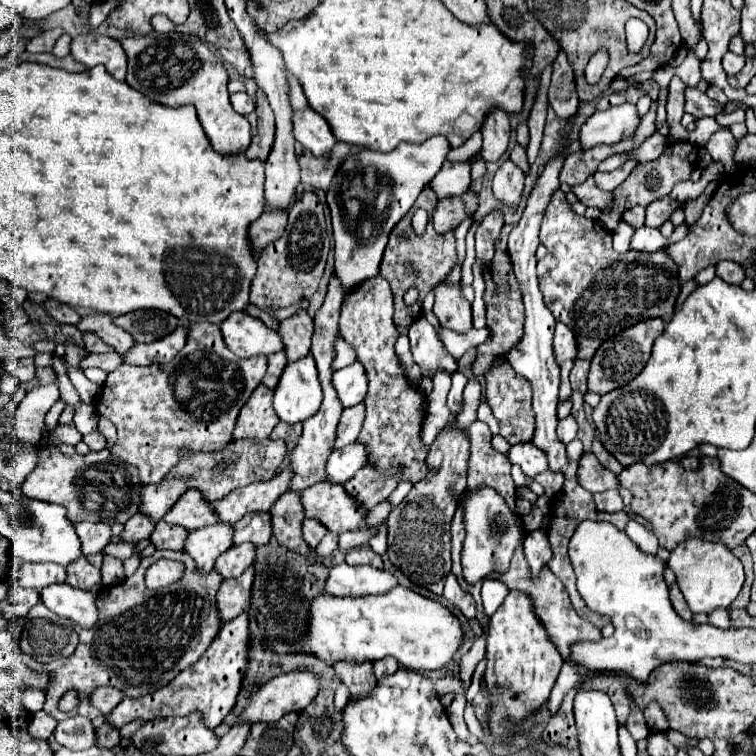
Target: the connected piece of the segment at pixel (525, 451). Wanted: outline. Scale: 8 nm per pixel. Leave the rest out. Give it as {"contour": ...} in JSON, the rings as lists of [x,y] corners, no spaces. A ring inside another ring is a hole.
{"contour":[[[518,443],[512,445],[508,451],[510,463],[518,463],[526,477],[534,479],[536,475],[548,471],[548,457],[542,449],[538,449],[532,443]]]}

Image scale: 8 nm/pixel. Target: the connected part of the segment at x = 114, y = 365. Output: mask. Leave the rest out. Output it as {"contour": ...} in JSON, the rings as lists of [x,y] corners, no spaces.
{"contour":[[[116,351],[112,353],[90,353],[86,359],[82,359],[80,367],[86,369],[86,367],[100,367],[102,371],[106,373],[112,373],[116,371],[124,361],[120,359],[120,355]]]}

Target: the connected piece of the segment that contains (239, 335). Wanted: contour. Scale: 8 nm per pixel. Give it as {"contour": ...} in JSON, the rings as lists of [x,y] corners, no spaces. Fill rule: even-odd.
{"contour":[[[246,311],[232,313],[222,325],[222,335],[232,353],[240,357],[270,355],[284,349],[284,341],[276,329],[270,329],[262,319],[248,315]]]}

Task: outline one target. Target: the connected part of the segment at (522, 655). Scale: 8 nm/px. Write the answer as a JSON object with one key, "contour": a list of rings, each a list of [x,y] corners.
{"contour":[[[510,591],[498,611],[490,617],[486,657],[488,665],[484,679],[494,691],[490,697],[490,729],[496,735],[518,731],[518,725],[512,723],[522,721],[528,711],[538,709],[550,697],[562,667],[562,657],[556,645],[550,641],[544,623],[540,623],[530,595],[522,591]]]}

